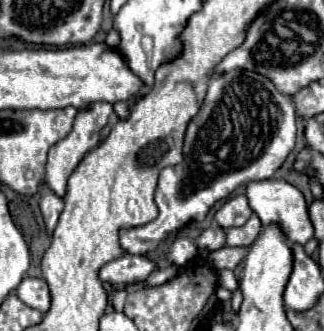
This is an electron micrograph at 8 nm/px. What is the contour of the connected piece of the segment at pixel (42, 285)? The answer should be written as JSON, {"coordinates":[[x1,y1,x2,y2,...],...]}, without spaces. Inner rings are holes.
{"coordinates":[[23,278,21,284,17,286,17,296,27,306,41,310,43,314,49,310,49,304,51,304,49,288,47,288,47,282,41,278]]}

